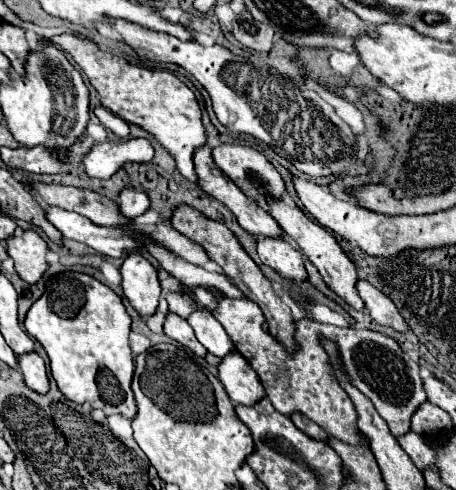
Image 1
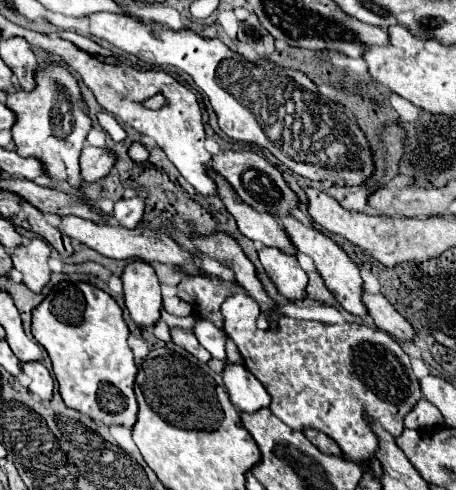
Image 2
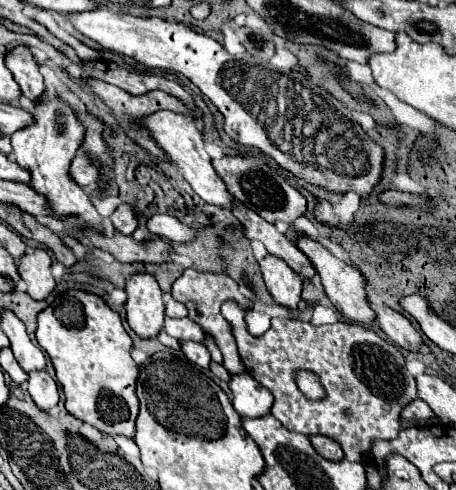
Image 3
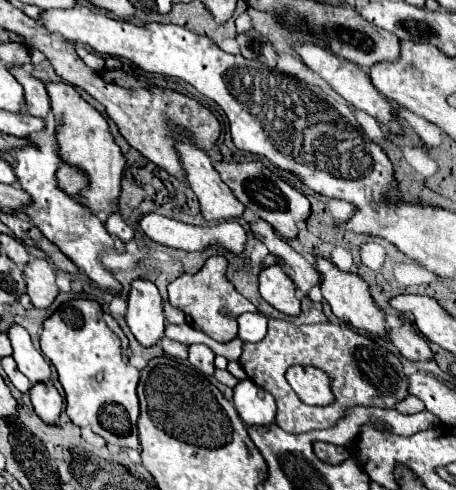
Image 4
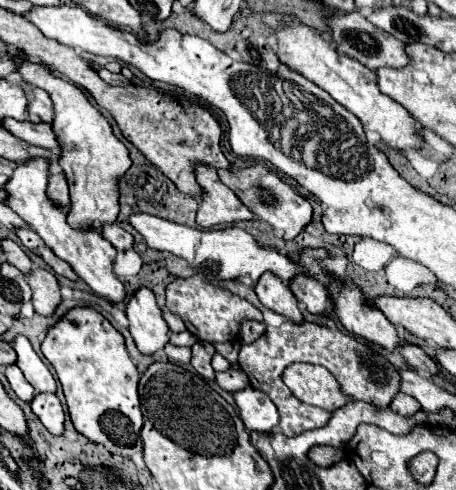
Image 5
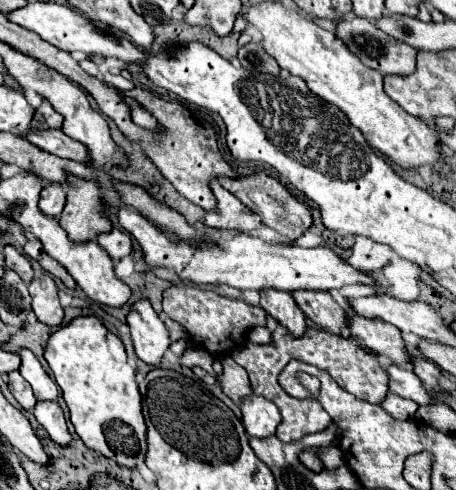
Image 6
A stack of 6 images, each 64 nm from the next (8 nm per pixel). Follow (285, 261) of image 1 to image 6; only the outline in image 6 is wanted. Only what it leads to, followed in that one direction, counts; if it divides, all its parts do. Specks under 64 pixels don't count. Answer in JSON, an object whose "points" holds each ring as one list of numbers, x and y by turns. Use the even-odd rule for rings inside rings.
{"points":[[264,288,262,290,262,298,260,298,260,306,272,318,276,318,278,324,284,326,290,336,294,336,294,338,302,338,304,336,304,332,306,332,306,318,300,312,300,308,294,302,290,292]]}

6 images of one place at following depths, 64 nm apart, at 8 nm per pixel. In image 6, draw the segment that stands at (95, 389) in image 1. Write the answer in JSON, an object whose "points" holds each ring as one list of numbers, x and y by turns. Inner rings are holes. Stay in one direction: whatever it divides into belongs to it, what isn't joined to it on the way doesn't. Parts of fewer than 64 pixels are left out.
{"points":[[94,316,76,318,50,336,44,358,68,404,76,434,90,450,114,462,116,454,136,458,146,452,142,396,118,336,110,334]]}

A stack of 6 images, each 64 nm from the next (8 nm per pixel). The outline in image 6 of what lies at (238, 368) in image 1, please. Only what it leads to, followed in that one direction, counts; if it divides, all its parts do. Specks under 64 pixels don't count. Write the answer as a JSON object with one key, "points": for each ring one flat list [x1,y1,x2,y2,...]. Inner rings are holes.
{"points":[[250,396,240,404,242,408,242,424,252,438,268,438,276,434,276,428,280,424,280,412,278,408,270,402,264,400,262,396]]}

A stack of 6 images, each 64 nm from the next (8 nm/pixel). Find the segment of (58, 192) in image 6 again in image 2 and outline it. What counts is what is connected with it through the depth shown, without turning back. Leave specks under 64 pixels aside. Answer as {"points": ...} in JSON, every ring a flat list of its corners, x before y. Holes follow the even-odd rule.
{"points":[[86,146,80,154,80,176,86,184,92,184,106,176,106,172,114,166,114,156,108,150]]}

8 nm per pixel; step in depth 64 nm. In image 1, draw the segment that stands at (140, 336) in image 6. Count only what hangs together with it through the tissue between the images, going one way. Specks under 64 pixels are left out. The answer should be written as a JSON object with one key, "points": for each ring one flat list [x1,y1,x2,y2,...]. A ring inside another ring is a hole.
{"points":[[132,252,126,256,120,274,122,274,122,290,130,306,142,318,154,316,160,302,160,282,156,268,142,254]]}

